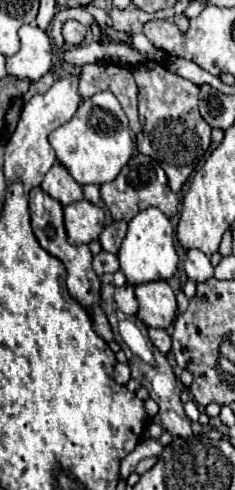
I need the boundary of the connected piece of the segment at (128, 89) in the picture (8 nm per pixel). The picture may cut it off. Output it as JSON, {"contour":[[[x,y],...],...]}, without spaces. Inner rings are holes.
{"contour":[[[93,63],[93,65],[83,65],[81,71],[79,71],[79,77],[81,77],[81,81],[79,81],[81,99],[89,99],[99,91],[111,91],[119,99],[119,103],[121,103],[121,107],[123,107],[123,111],[125,111],[125,115],[129,119],[131,131],[133,133],[141,131],[139,115],[137,115],[137,85],[133,81],[133,73],[131,73],[129,67],[115,65],[115,63]]]}

